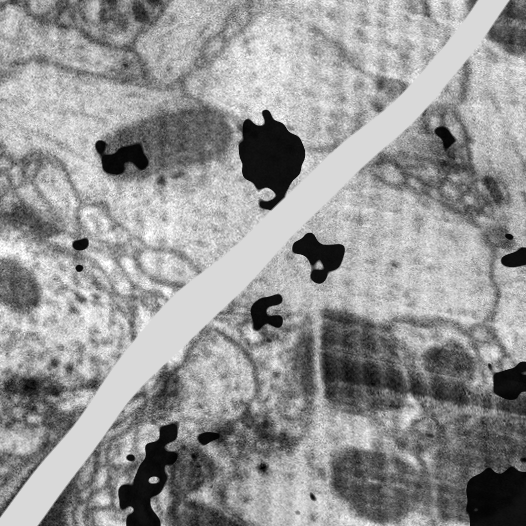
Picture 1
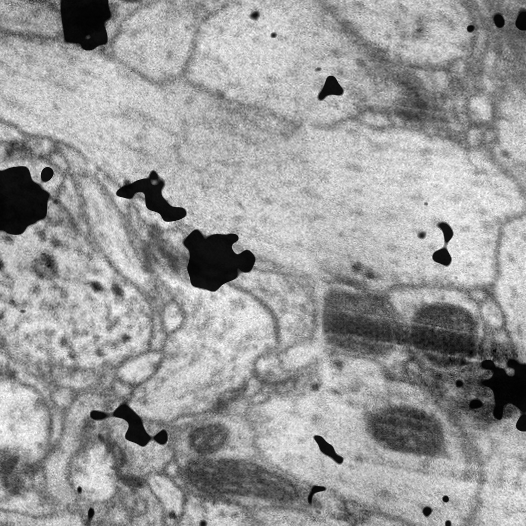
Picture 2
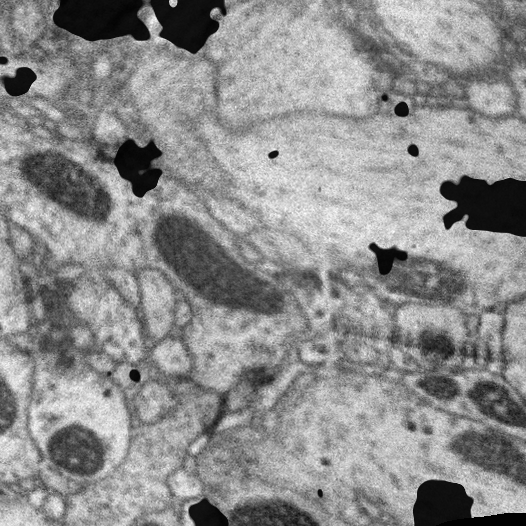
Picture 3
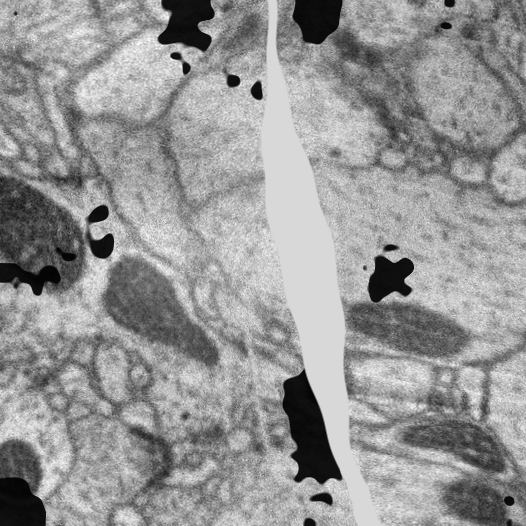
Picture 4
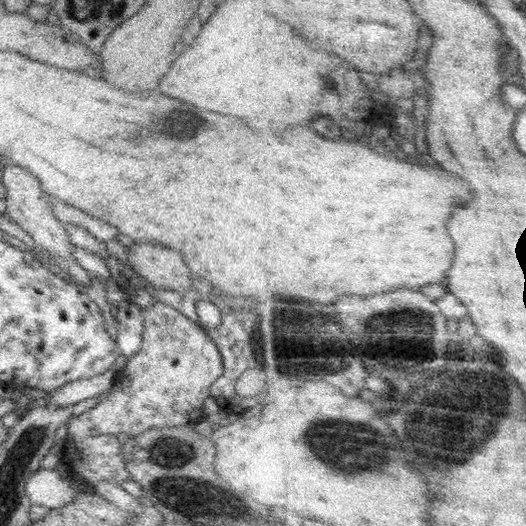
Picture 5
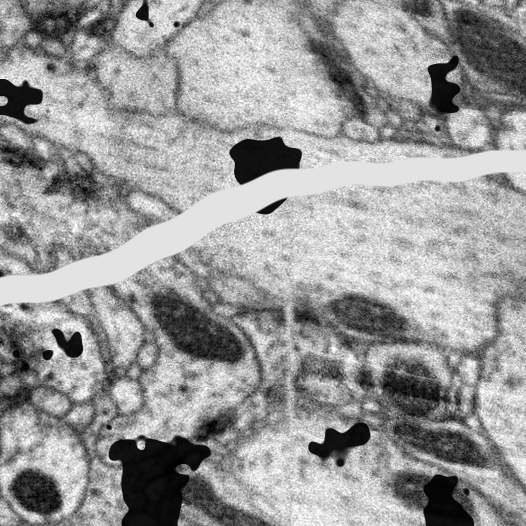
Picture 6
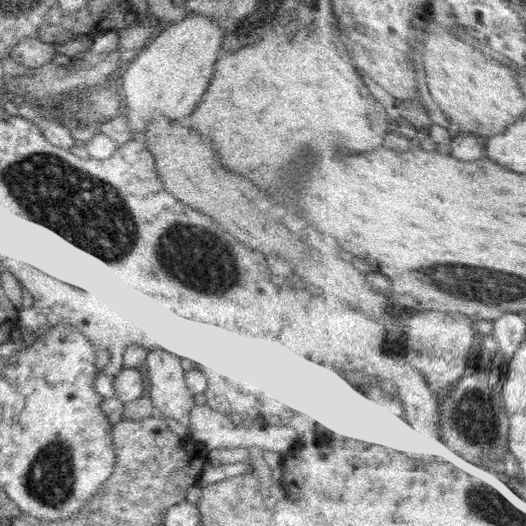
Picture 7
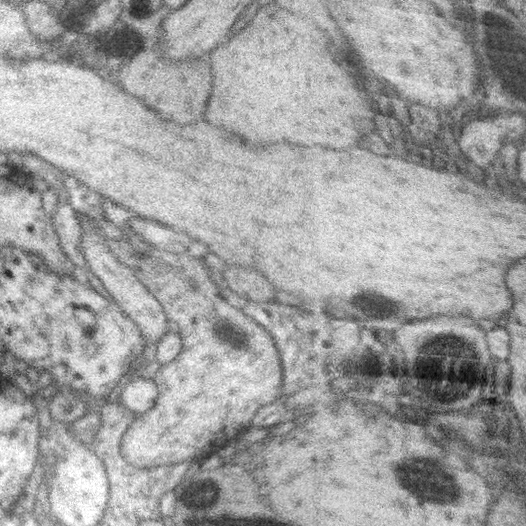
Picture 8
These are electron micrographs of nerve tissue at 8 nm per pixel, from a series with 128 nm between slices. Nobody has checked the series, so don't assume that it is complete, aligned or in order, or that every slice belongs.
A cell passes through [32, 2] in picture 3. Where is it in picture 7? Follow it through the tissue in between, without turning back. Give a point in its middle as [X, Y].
[32, 53]

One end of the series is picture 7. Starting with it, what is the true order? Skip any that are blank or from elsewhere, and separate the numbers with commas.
7, 4, 3, 6, 8, 2, 5, 1

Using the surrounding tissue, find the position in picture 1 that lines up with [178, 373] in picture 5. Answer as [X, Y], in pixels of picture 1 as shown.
[218, 390]

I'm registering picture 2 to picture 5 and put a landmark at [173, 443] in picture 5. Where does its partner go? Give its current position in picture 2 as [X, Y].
[202, 422]

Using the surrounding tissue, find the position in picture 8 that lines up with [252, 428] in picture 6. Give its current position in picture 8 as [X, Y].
[279, 431]

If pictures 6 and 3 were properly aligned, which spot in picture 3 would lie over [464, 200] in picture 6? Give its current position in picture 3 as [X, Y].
[492, 145]

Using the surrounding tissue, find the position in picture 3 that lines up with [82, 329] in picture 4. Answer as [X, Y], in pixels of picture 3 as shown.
[132, 275]

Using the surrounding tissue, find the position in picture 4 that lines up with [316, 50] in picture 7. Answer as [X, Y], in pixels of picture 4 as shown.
[305, 74]

